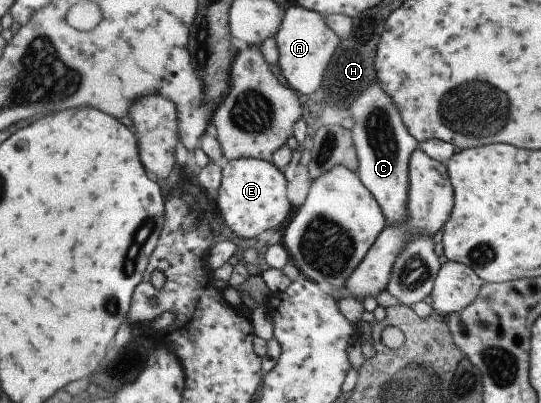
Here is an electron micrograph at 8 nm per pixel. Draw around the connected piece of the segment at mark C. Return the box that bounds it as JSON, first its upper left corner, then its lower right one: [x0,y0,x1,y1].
[349,81,420,226]

